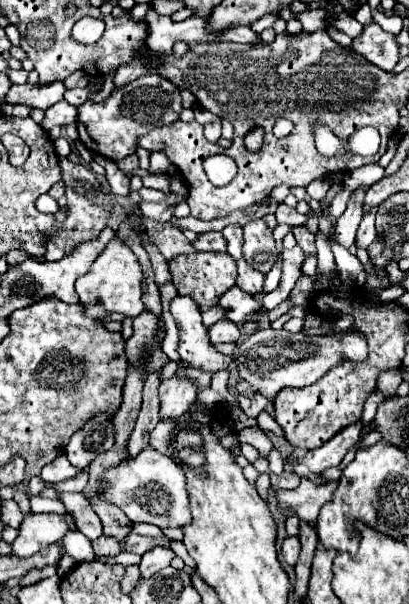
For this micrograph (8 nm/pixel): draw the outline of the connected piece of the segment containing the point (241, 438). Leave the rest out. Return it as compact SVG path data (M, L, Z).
M250 426L250 428L244 428L238 432L238 442L240 444L252 444L264 458L268 456L270 450L274 450L270 438L266 436L266 432L258 426Z

